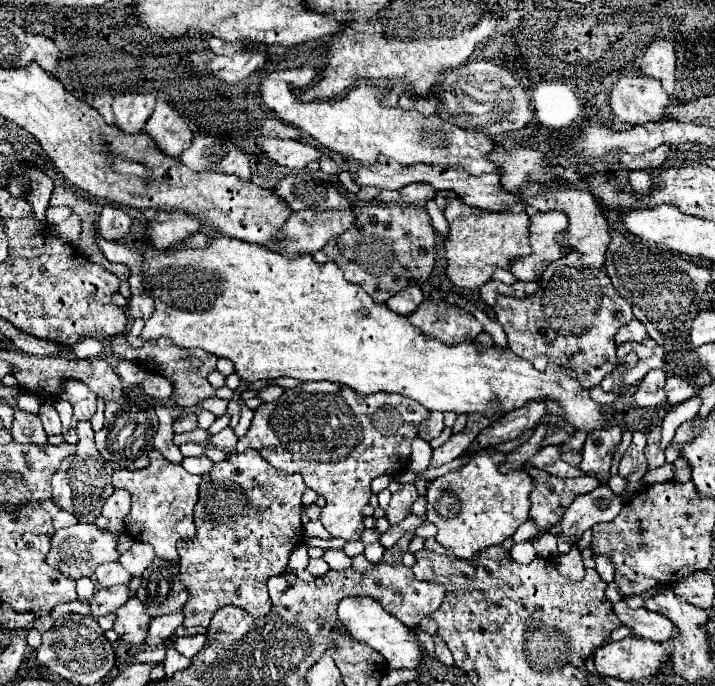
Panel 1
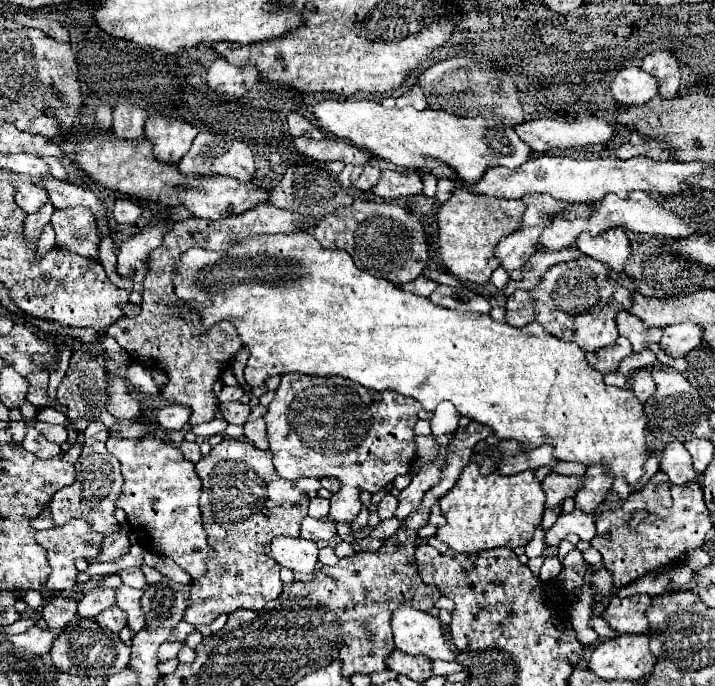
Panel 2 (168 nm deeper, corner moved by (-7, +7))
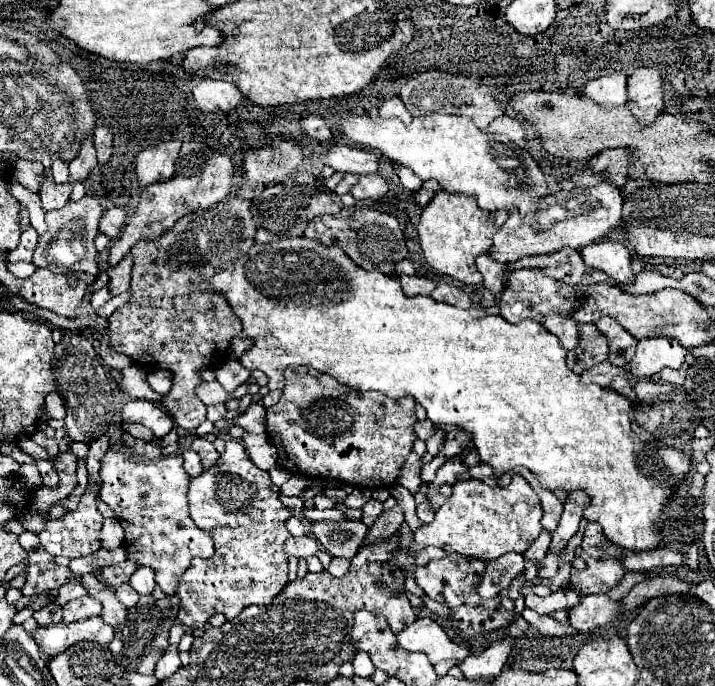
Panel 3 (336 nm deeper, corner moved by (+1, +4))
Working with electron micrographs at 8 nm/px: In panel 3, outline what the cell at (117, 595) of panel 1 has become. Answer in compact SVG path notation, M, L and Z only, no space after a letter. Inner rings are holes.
M81 596L63 606L63 622L79 622L89 616L101 614L101 610L103 610L103 606L99 606L99 602L95 602L95 598Z

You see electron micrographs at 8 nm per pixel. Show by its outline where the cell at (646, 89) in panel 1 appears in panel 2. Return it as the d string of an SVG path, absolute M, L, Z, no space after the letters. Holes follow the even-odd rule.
M639 67L621 69L615 79L611 81L611 93L617 103L621 105L639 105L647 103L657 95L655 77L647 75Z

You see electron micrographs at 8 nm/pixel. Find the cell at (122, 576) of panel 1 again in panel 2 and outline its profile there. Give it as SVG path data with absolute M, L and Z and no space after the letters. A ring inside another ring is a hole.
M135 567L133 569L125 569L125 571L119 573L119 577L129 587L135 587L135 589L145 589L147 587L147 581L145 581L145 575L143 575L141 569L135 569Z

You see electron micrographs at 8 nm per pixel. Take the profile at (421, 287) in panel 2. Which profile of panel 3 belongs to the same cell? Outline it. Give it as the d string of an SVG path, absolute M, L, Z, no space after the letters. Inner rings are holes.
M399 276L399 282L407 296L429 296L435 290L435 282L423 276Z

